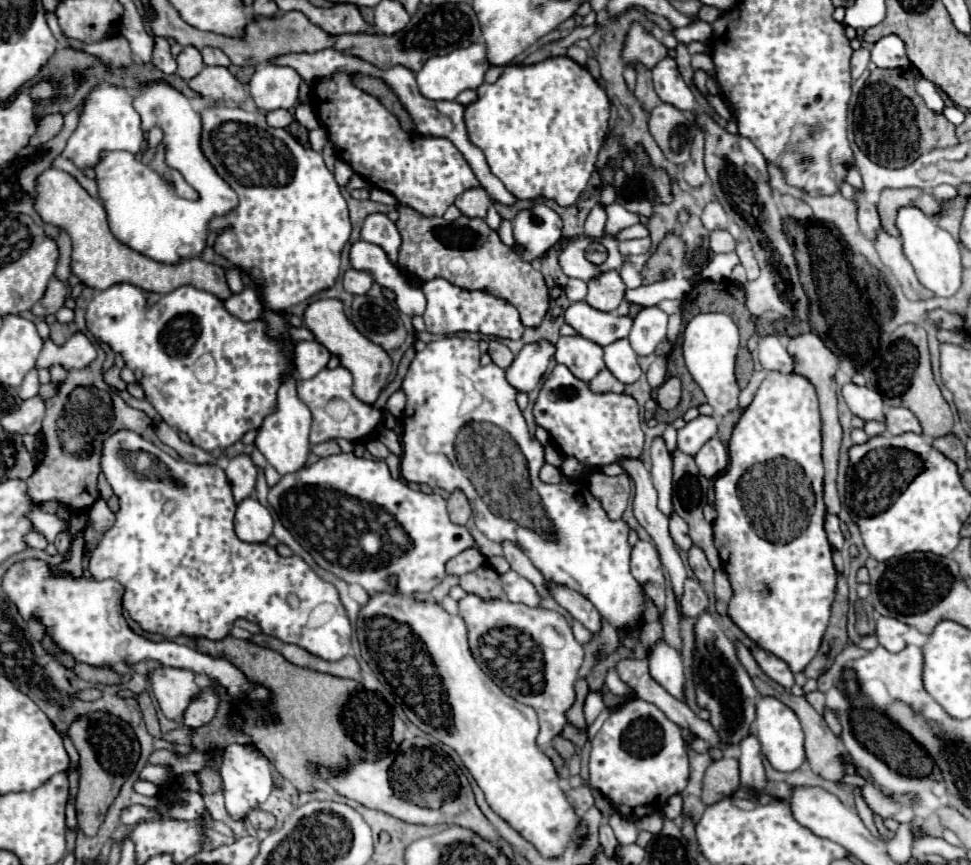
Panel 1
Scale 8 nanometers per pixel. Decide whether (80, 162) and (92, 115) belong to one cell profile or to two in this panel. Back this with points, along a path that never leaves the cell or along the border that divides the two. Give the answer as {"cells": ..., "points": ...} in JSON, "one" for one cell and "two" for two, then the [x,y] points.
{"cells":"one","points":[[93,143]]}

